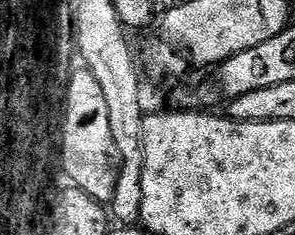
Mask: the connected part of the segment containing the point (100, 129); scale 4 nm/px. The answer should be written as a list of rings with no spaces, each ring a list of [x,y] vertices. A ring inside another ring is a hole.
[[[85,67],[69,74],[70,86],[64,93],[64,116],[62,121],[62,169],[66,172],[69,184],[73,188],[92,195],[92,199],[108,203],[114,198],[116,179],[120,179],[122,160],[116,151],[116,142],[112,140],[112,127],[108,124],[108,106],[104,104],[104,95],[100,91],[100,83],[96,83],[96,75],[92,75]]]

